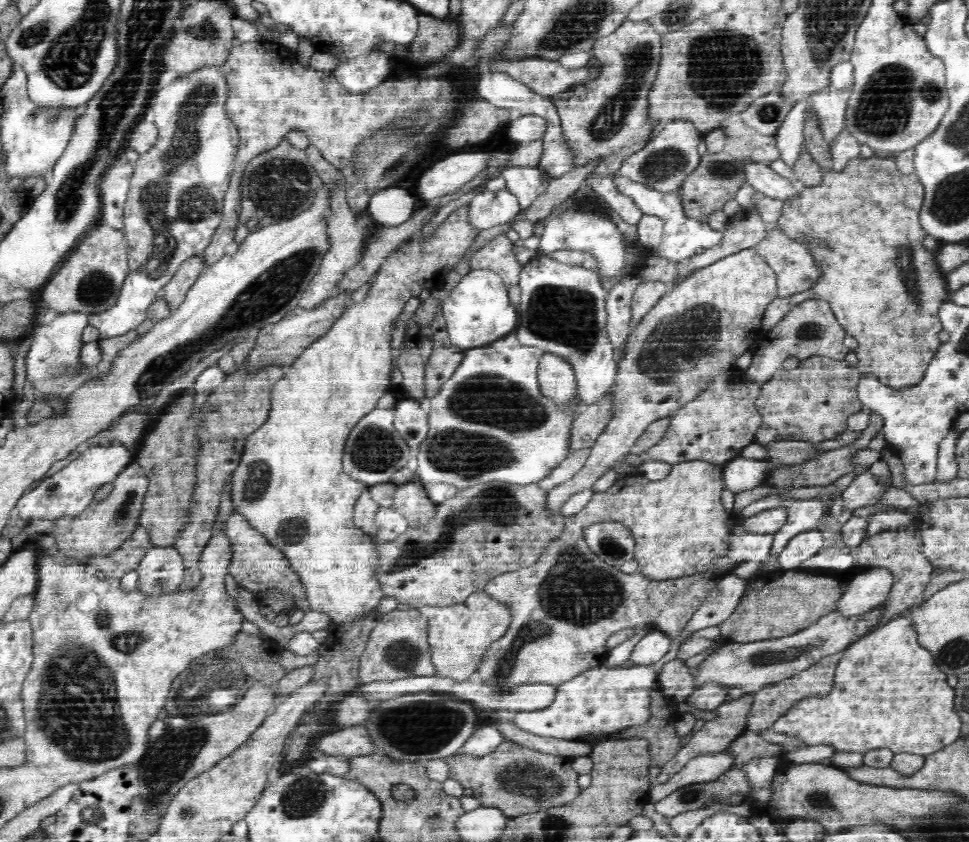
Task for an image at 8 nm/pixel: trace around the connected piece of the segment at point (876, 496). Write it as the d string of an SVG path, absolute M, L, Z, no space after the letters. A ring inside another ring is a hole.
M869 469L866 472L860 472L860 475L852 476L852 482L848 482L848 487L843 492L843 507L848 512L864 506L876 507L882 493L888 492L890 486L887 487L886 484L886 481L877 480Z

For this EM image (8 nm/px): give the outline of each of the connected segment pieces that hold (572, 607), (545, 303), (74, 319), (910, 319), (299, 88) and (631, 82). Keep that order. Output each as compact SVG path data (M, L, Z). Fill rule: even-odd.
M704 460L681 461L672 465L665 480L652 481L637 473L620 477L604 492L594 492L579 513L564 518L561 536L549 542L536 563L500 573L484 587L486 594L508 606L512 622L504 636L484 650L476 677L484 685L499 690L512 690L535 683L558 688L581 672L602 666L609 650L606 640L618 630L648 624L652 630L664 632L671 640L678 638L692 614L702 606L702 600L723 577L703 573L718 556L728 552L732 526L738 522L742 524L741 519L728 514L722 505L720 493L725 489L723 470L724 466ZM598 522L620 522L628 527L635 539L634 556L640 572L626 574L618 567L604 563L590 550L584 541L584 530Z
M535 255L524 264L520 272L521 297L518 304L519 324L514 333L520 344L539 348L565 358L576 375L577 394L582 406L593 406L613 390L617 374L615 348L607 331L606 294L598 275L589 268L562 264L550 256Z
M73 313L72 315L57 316L51 322L46 325L40 325L33 334L32 344L28 349L25 358L25 381L28 384L32 384L36 395L36 402L38 405L46 404L46 399L52 398L64 398L72 395L72 392L76 388L80 388L84 383L88 381L95 381L97 378L97 371L86 367L82 361L80 361L80 350L85 342L82 341L82 332L84 328L88 326L88 318L83 313Z
M879 153L870 158L863 158L857 156L849 160L848 166L842 172L830 170L830 172L823 172L822 184L810 186L810 188L800 187L799 192L790 201L784 201L785 206L780 218L775 222L774 228L780 228L784 233L790 237L811 237L815 240L810 246L811 255L814 256L815 264L822 265L824 268L822 278L816 280L812 288L808 290L793 294L787 298L778 297L772 300L762 316L761 327L764 331L772 330L793 306L810 299L822 299L828 302L837 318L837 321L844 327L848 335L852 335L859 343L855 353L857 354L857 369L862 373L873 374L882 384L888 385L893 389L901 389L904 387L914 387L918 384L924 376L930 360L934 358L937 348L940 346L940 339L938 339L938 332L943 329L938 312L940 312L941 304L950 300L948 296L948 289L946 288L946 278L942 275L942 271L938 269L936 264L936 256L932 251L928 251L922 244L926 238L926 231L920 226L918 218L920 210L924 203L924 187L921 180L916 173L902 174L898 171L896 161L890 159L889 156Z
M261 38L252 42L235 39L228 61L220 67L220 72L226 74L224 78L230 88L226 114L240 134L230 186L224 198L223 219L202 254L205 267L220 260L227 248L234 246L242 206L239 184L247 164L262 152L278 146L292 128L305 132L310 145L315 146L330 164L338 169L352 168L356 144L372 136L382 124L388 124L388 120L399 120L403 128L418 132L440 120L454 102L450 77L440 80L418 76L388 79L370 91L348 93L331 72L306 68L298 63L296 51Z
M626 19L612 34L602 36L593 43L592 52L603 68L600 74L590 83L585 85L584 96L564 96L558 94L549 99L557 105L560 117L561 130L564 131L564 143L572 151L574 166L596 162L592 174L607 177L619 172L622 161L633 152L644 148L650 140L649 136L654 131L658 120L650 115L649 92L661 62L661 35L646 20L630 21Z

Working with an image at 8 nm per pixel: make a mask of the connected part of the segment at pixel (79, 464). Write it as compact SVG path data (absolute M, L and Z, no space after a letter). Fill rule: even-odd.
M116 441L108 446L85 445L74 457L70 458L70 462L63 470L43 479L36 488L19 498L16 505L18 518L29 521L32 518L56 520L64 516L76 516L84 508L88 508L88 504L92 504L98 488L106 482L113 482L123 469L134 464L135 457L136 454L131 452L130 448Z

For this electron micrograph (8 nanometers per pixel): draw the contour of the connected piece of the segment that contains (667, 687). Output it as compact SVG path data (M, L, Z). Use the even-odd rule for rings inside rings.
M668 661L659 672L658 681L663 695L668 698L685 701L696 689L696 681L684 661Z

